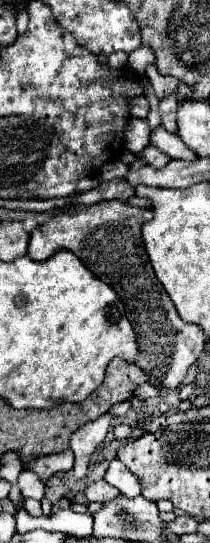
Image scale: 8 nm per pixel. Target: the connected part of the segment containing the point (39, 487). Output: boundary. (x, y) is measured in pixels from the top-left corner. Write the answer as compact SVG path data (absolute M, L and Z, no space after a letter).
M22 471L20 473L18 485L20 485L22 497L32 497L32 499L38 499L38 501L44 497L44 485L42 485L42 481L34 473L30 473L30 471Z

